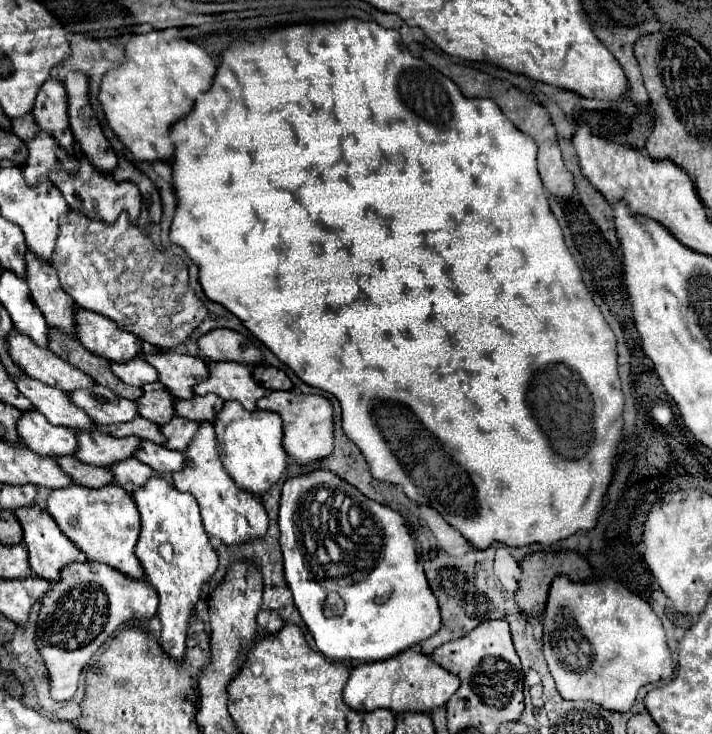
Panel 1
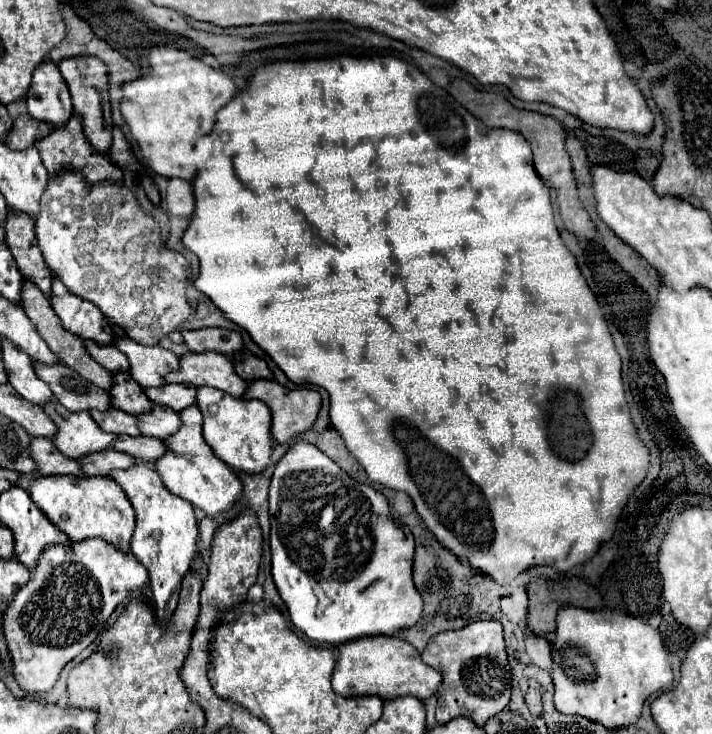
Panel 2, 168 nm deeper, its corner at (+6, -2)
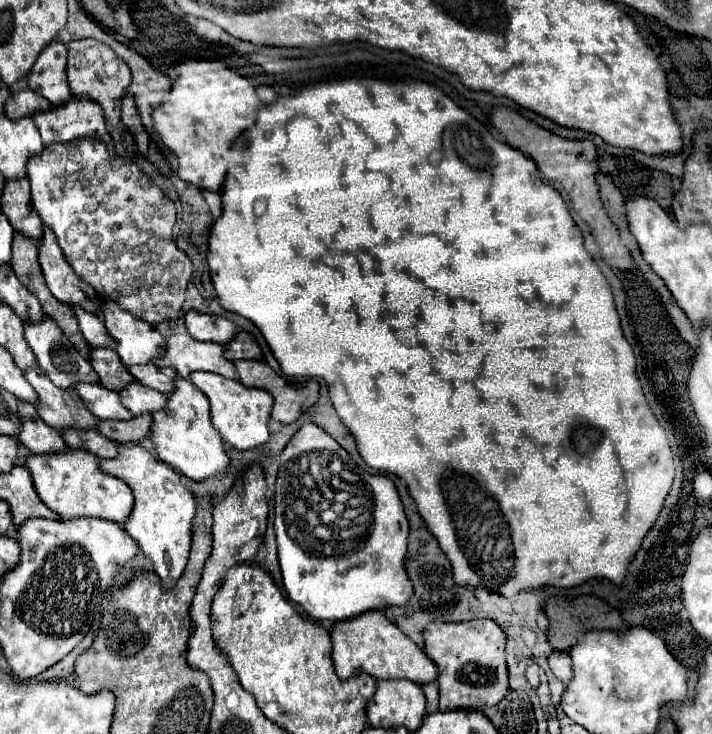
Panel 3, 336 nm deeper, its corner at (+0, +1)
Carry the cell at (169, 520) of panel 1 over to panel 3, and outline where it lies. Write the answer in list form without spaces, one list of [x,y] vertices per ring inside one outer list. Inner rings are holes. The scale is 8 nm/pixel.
[[[119,445],[117,459],[103,459],[101,469],[107,475],[123,479],[135,497],[133,511],[125,523],[125,531],[141,545],[145,557],[151,561],[153,571],[159,575],[163,589],[167,591],[171,583],[181,579],[193,539],[193,517],[197,511],[197,503],[193,493],[183,485],[181,475],[177,475],[171,467],[165,467],[159,459],[155,459],[141,445]]]

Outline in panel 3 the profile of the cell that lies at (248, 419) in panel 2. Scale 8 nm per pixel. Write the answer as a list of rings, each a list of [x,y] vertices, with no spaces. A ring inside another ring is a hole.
[[[195,371],[191,375],[191,383],[209,397],[213,427],[229,447],[239,449],[239,451],[249,451],[249,449],[261,447],[269,441],[267,421],[271,419],[273,397],[267,391],[243,387],[239,381],[229,381],[221,375],[203,373],[203,371]]]

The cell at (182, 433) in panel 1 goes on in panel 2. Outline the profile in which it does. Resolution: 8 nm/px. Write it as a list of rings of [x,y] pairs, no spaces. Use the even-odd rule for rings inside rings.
[[[155,402],[149,412],[137,416],[137,422],[139,422],[141,434],[155,436],[159,440],[171,436],[181,426],[181,418],[177,416],[175,410],[171,410],[169,406],[159,406]]]

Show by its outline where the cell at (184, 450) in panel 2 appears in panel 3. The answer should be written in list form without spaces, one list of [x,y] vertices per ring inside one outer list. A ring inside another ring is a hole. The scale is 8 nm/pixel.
[[[177,379],[173,395],[167,397],[165,411],[153,413],[151,441],[155,443],[157,457],[191,481],[199,483],[229,473],[231,461],[219,433],[211,425],[209,401],[205,393],[197,391],[197,387],[189,383],[189,379]]]

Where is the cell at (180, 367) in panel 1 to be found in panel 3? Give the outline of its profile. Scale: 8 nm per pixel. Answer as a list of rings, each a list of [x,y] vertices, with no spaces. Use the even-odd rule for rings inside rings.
[[[113,301],[105,303],[109,303],[109,311],[105,311],[105,327],[109,335],[117,339],[117,353],[127,367],[147,365],[165,355],[165,337],[155,327],[119,309]]]

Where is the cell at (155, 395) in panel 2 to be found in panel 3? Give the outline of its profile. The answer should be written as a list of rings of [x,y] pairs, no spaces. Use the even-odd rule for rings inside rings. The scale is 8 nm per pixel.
[[[147,363],[145,367],[129,367],[129,373],[143,385],[161,391],[165,395],[173,393],[175,389],[175,381],[177,381],[177,373],[173,369],[161,369],[155,367],[153,363]]]

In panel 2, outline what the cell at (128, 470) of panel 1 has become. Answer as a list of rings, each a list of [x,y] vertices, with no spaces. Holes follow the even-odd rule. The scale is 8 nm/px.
[[[103,450],[99,454],[87,454],[87,458],[79,458],[83,472],[89,476],[109,476],[115,468],[129,468],[133,458],[129,454],[117,450]]]

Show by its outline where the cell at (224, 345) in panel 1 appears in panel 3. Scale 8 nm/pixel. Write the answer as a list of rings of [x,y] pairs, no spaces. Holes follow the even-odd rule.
[[[197,311],[185,313],[185,325],[187,325],[189,335],[197,341],[211,341],[211,343],[227,345],[237,335],[237,327],[233,321],[215,317],[215,315],[197,313]]]

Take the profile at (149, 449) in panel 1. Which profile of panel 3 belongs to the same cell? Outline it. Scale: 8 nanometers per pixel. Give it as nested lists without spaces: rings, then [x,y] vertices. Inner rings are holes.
[[[149,415],[133,417],[129,423],[125,421],[101,421],[101,435],[115,443],[141,443],[149,437],[153,427],[153,419]]]

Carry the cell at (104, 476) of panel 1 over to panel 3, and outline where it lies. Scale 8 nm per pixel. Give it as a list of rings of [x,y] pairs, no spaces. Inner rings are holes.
[[[19,403],[21,411],[21,443],[35,455],[49,455],[49,453],[63,453],[67,449],[65,441],[57,431],[49,431],[45,421],[39,417],[35,407],[27,403]]]

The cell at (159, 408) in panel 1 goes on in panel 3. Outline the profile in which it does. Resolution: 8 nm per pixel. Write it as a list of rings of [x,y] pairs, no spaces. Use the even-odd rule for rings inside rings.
[[[93,351],[91,365],[101,379],[101,385],[111,391],[119,393],[135,381],[115,351]]]

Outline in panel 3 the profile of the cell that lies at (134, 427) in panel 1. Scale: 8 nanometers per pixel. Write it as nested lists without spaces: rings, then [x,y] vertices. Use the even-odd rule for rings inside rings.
[[[81,383],[81,387],[77,387],[77,393],[81,395],[81,399],[85,401],[87,409],[97,415],[99,419],[115,419],[115,421],[129,421],[133,419],[133,413],[127,411],[121,405],[121,399],[115,391],[109,391],[101,385],[91,385],[91,383]]]

